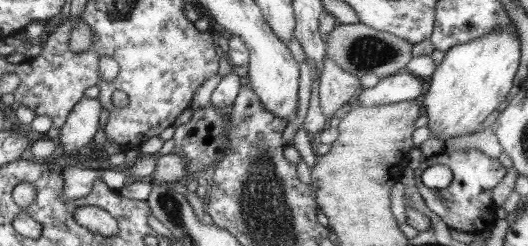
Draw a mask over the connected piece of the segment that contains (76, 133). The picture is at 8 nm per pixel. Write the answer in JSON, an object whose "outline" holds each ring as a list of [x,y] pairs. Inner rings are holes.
{"outline":[[[83,97],[66,119],[66,125],[59,130],[59,143],[65,154],[73,154],[87,145],[99,129],[100,101],[97,98]]]}

